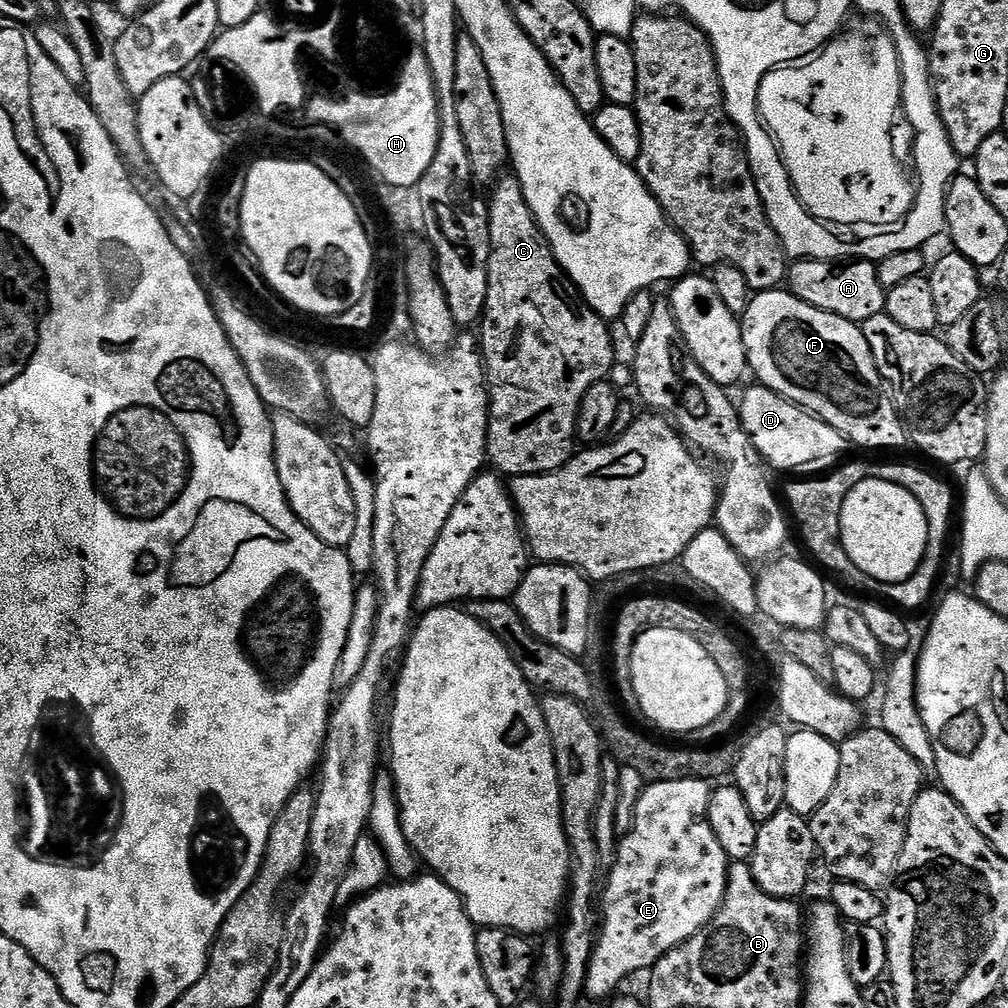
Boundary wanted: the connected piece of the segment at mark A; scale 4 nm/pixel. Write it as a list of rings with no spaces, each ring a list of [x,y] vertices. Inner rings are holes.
[[[855,258],[849,259],[847,262],[797,260],[789,267],[786,288],[802,302],[806,302],[818,310],[826,310],[830,314],[838,314],[838,318],[846,318],[847,320],[853,320],[855,324],[863,325],[864,321],[884,312],[886,289],[882,286],[876,270],[877,265],[873,261],[857,260]]]

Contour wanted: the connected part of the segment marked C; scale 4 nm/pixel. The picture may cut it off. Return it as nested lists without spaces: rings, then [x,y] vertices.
[[[514,174],[501,175],[491,192],[492,200],[490,196],[487,201],[492,247],[488,259],[488,293],[478,328],[478,344],[482,349],[488,389],[486,460],[504,478],[541,476],[557,472],[572,459],[572,443],[578,440],[576,422],[582,398],[590,386],[607,377],[618,356],[612,349],[609,321],[585,302],[572,279],[556,261],[546,234],[538,226],[526,202],[520,179]]]

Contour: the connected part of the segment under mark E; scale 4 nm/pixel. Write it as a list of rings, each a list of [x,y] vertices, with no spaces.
[[[679,780],[649,783],[641,792],[632,828],[619,837],[616,859],[607,869],[608,881],[602,884],[602,919],[584,983],[589,1001],[607,1001],[623,980],[630,979],[635,972],[647,973],[670,950],[694,938],[720,909],[728,885],[730,861],[718,838],[714,838],[714,830],[710,830],[708,811],[712,789],[713,785],[706,780]]]

